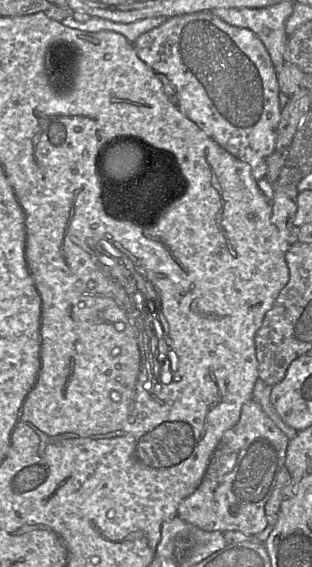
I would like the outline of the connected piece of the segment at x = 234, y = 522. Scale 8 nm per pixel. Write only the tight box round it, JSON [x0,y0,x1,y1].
[177,401,289,537]

